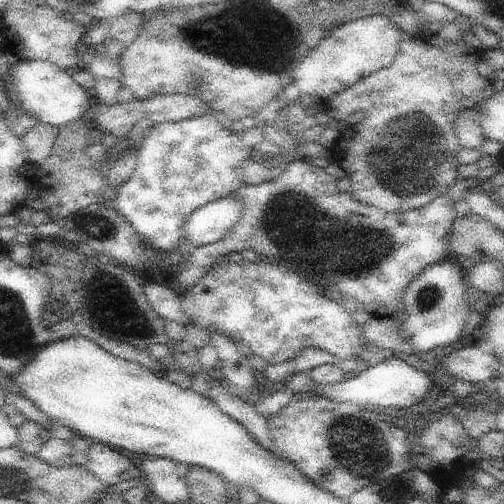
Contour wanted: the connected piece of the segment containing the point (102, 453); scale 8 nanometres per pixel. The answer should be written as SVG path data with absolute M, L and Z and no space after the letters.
M94 441L87 458L85 467L107 485L120 484L124 480L138 478L142 472L140 468L132 464L130 459L103 442Z

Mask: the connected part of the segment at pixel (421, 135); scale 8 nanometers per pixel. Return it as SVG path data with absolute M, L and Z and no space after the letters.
M426 29L424 32L418 32L413 37L404 36L399 53L389 67L380 69L378 72L363 78L358 84L339 91L332 98L326 109L335 119L346 119L356 111L365 111L363 120L357 124L350 125L345 131L341 132L336 142L330 148L332 151L332 161L336 162L346 172L347 176L350 177L352 188L350 194L356 200L379 209L384 209L386 212L405 213L406 211L423 207L432 202L436 197L449 192L459 176L459 163L456 160L456 154L464 148L455 131L455 120L462 109L476 109L476 107L484 104L493 94L498 94L495 89L492 89L491 81L486 77L482 77L482 73L479 74L478 72L478 63L481 60L480 47L470 38L461 38L453 43L447 42L440 34L432 34Z

